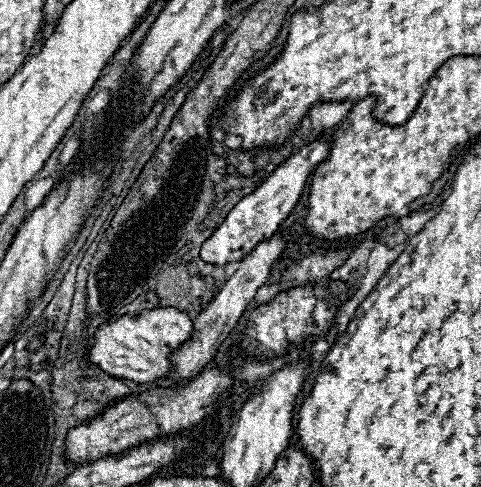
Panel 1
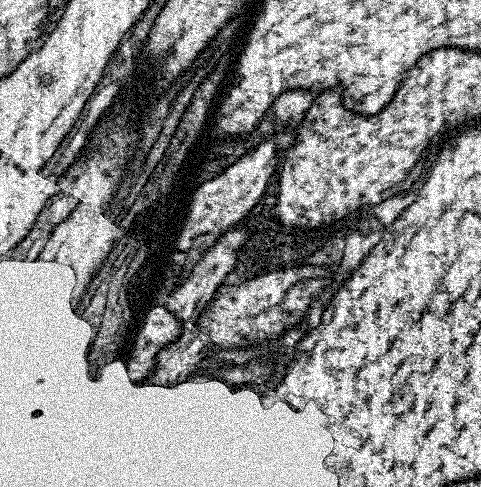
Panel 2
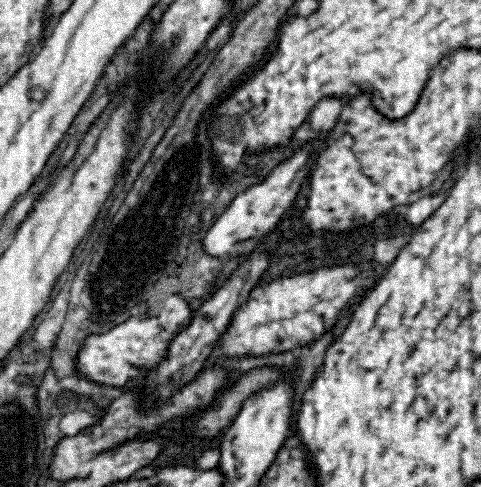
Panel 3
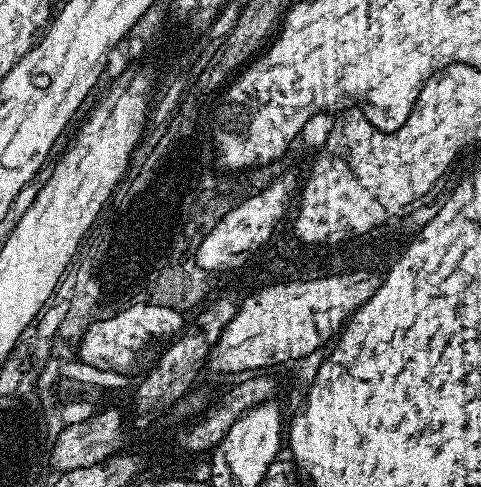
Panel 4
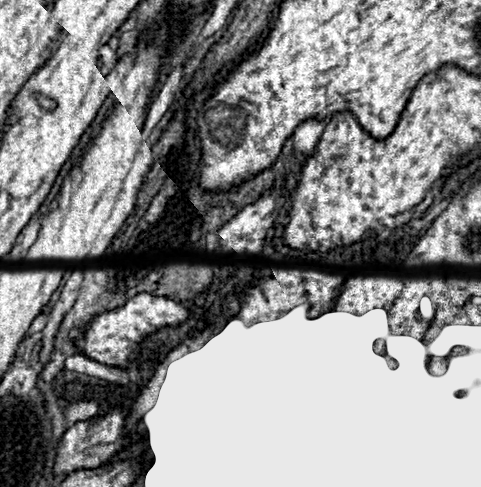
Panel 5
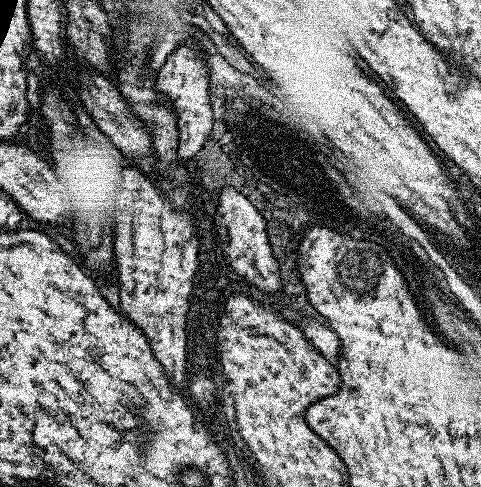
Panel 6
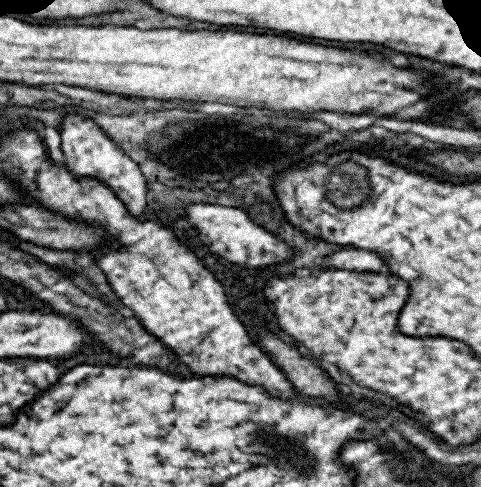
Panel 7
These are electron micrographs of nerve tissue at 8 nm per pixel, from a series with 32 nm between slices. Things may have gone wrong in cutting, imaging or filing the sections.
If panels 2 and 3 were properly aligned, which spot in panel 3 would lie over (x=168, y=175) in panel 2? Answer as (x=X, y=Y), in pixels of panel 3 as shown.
(x=148, y=185)

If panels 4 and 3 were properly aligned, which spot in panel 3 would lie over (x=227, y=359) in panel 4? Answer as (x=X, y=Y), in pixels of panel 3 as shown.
(x=232, y=348)

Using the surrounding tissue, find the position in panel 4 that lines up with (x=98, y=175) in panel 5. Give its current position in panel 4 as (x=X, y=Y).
(x=90, y=145)

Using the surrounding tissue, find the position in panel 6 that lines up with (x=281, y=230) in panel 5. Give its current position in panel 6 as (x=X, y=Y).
(x=246, y=295)

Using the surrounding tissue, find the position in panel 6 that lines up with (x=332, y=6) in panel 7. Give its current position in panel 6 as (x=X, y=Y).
(x=466, y=124)

